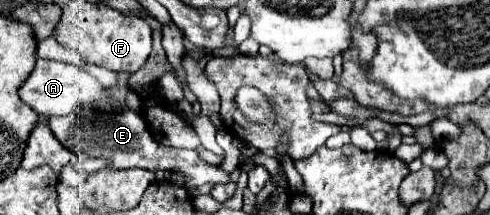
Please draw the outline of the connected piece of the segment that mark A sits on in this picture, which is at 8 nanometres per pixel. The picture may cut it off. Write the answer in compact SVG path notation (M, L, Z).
M37 59L33 73L25 81L25 85L21 85L19 95L23 103L27 103L35 113L43 117L69 115L69 103L73 103L73 111L77 111L79 107L87 107L87 105L95 107L97 101L109 99L109 91L83 67L63 61L51 61L51 59Z

